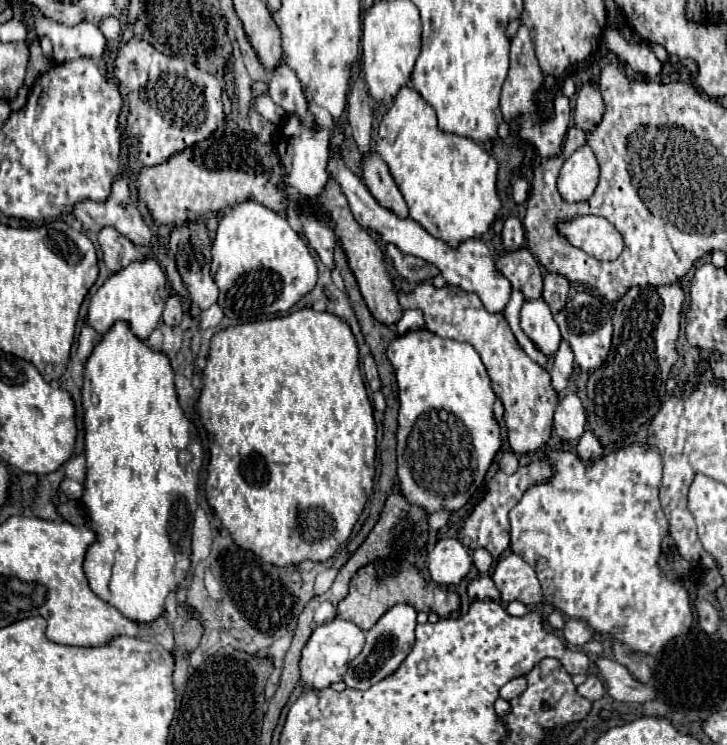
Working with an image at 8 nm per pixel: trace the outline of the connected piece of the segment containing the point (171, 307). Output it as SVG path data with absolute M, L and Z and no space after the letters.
M170 296L163 310L162 321L171 326L180 324L183 317L182 300L178 296Z

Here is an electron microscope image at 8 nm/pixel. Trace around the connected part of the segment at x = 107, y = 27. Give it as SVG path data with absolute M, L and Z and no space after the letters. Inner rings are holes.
M104 18L104 22L100 24L100 30L108 40L118 40L122 34L122 26L116 18Z

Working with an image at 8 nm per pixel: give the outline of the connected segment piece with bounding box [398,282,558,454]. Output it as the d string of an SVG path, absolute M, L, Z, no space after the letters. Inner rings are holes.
M422 282L416 286L416 290L408 294L398 292L398 302L402 310L422 310L426 328L430 332L442 338L470 342L476 348L488 370L488 376L492 378L494 394L504 404L508 444L516 454L538 450L548 442L558 396L550 386L550 374L526 356L526 352L516 342L502 312L490 314L476 294L464 292L462 288L452 284L446 284L444 288L434 288L432 284Z

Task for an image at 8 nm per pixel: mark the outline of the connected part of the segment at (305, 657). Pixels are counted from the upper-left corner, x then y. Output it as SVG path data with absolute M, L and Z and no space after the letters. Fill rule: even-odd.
M334 618L332 622L318 626L302 650L302 660L300 660L302 682L306 686L316 686L316 688L326 688L332 682L340 682L344 670L348 668L348 662L352 662L362 652L362 648L364 648L364 632L354 622Z

